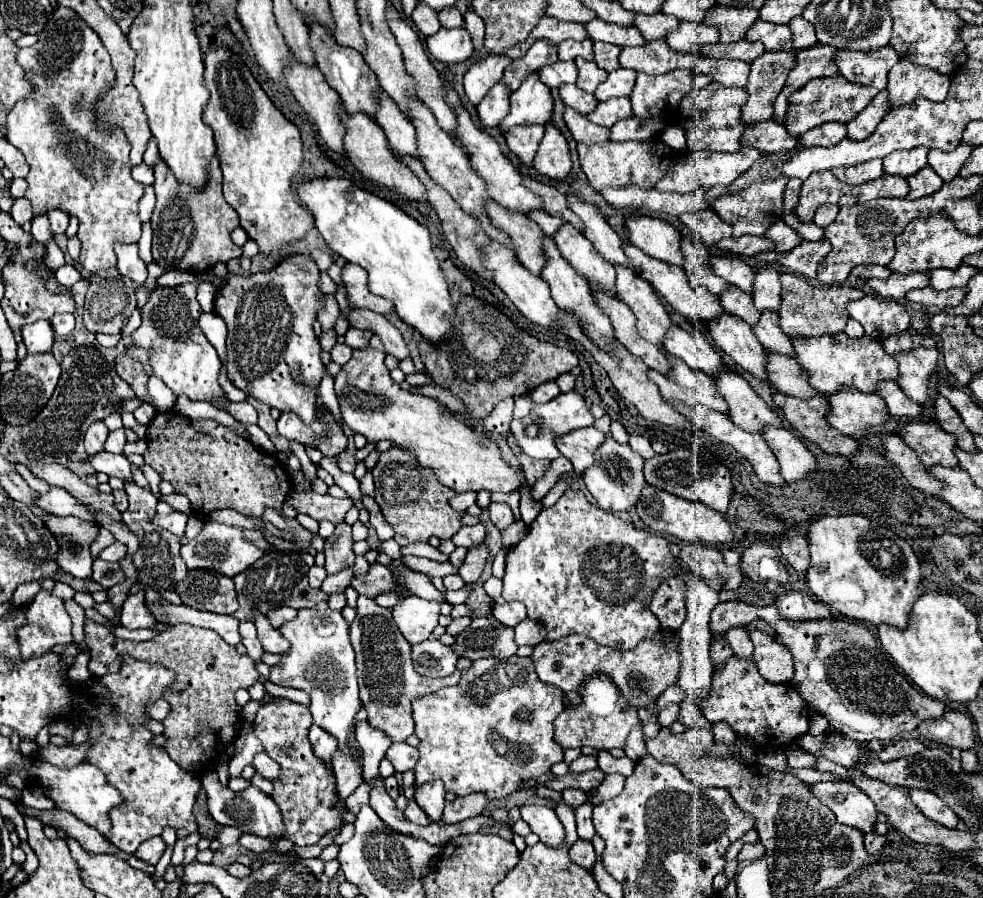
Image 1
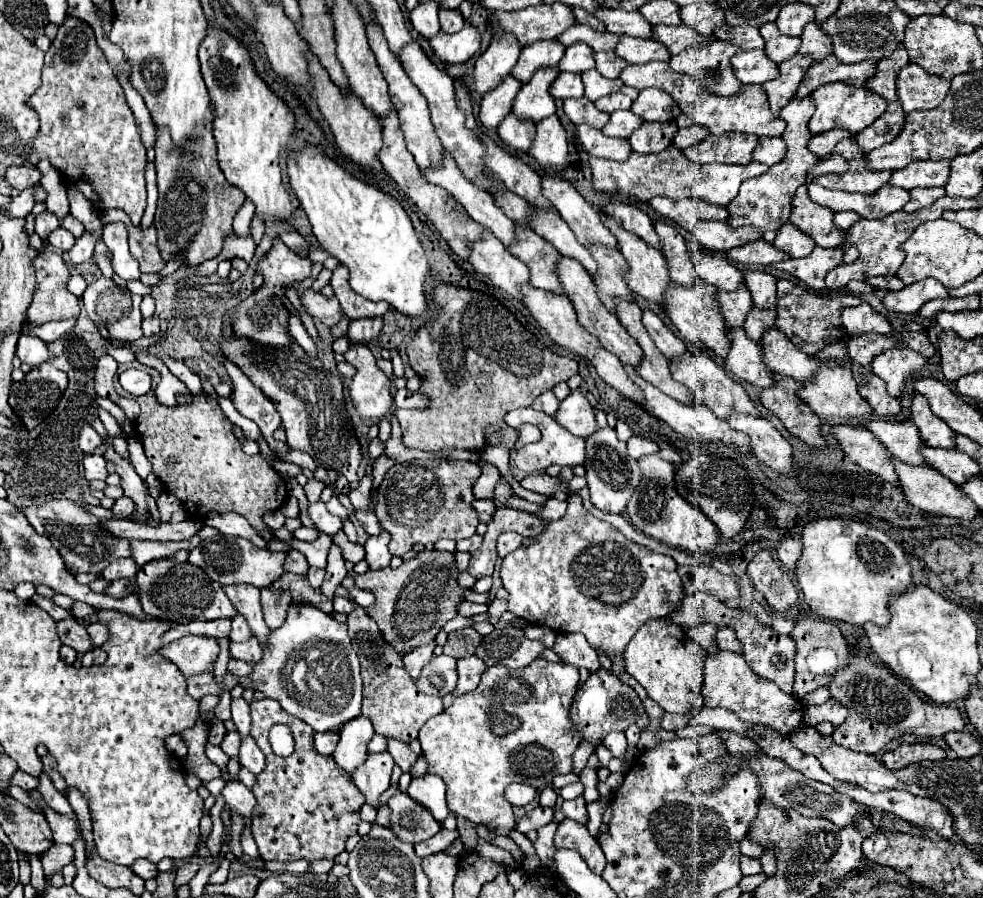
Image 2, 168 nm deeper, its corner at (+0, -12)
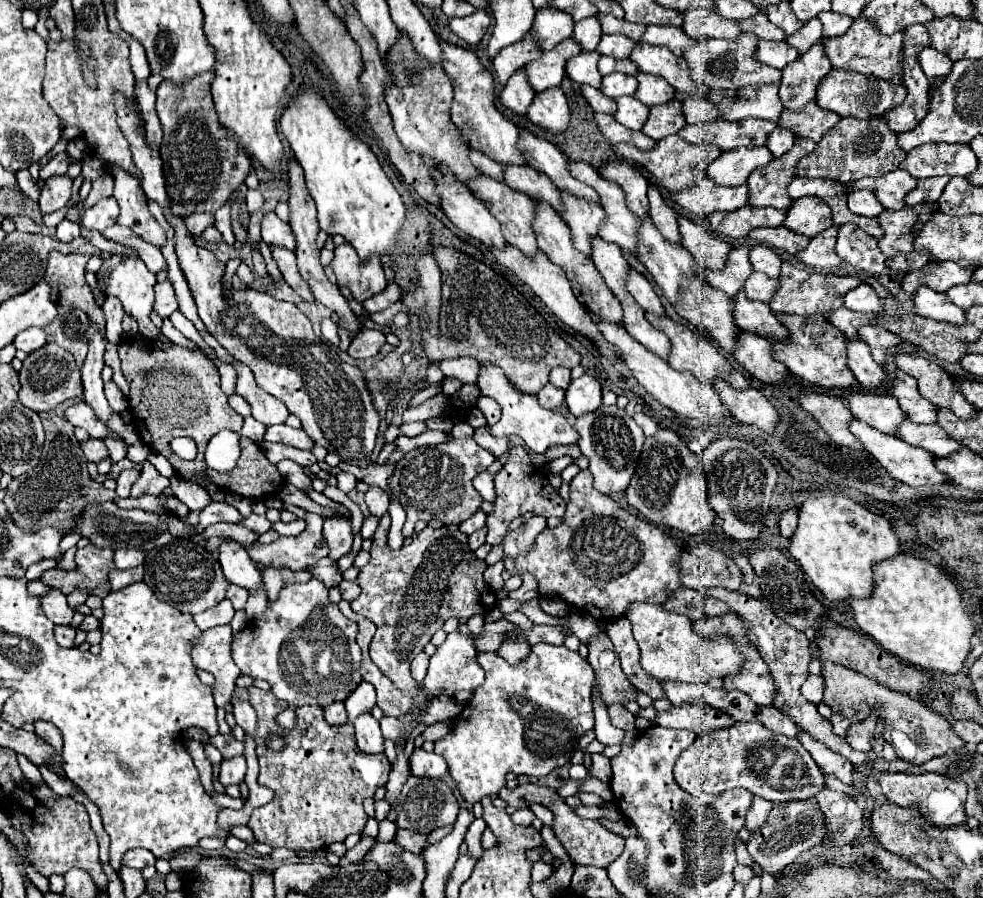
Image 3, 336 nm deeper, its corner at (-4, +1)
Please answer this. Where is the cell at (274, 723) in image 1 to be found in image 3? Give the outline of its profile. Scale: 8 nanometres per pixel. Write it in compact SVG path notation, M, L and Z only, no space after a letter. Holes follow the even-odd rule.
M249 688L249 702L257 712L257 758L259 758L259 778L261 786L267 786L275 792L275 798L253 810L249 818L249 828L255 838L273 848L291 848L291 850L321 850L331 846L333 842L345 842L349 834L361 834L367 814L363 812L363 800L373 796L379 786L385 786L391 762L385 754L365 754L357 748L353 726L331 726L323 718L321 706L301 706L295 708L295 728L283 730L277 724L277 716L289 708L287 702L275 698L273 692L263 692L259 688ZM269 734L281 734L287 740L287 746L281 752L273 752L265 746Z

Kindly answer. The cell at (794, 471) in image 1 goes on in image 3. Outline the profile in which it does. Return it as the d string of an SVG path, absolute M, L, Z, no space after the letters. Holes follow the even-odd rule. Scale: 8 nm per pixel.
M715 378L713 388L721 396L723 406L737 420L745 424L753 424L767 434L773 432L773 426L777 424L777 410L769 404L769 400L757 388L735 390L723 378Z

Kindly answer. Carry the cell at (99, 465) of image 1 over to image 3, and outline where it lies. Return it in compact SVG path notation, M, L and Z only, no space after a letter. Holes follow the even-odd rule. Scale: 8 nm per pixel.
M87 438L85 442L81 442L81 450L83 450L85 458L91 460L91 462L101 462L109 456L109 450L107 450L105 442L97 440L97 438Z

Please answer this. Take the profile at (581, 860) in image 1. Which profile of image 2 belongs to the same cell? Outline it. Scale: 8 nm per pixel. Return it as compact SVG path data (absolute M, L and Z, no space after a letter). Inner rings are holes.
M565 819L558 824L554 837L554 845L567 849L575 849L585 863L589 865L589 869L597 875L601 875L601 871L605 869L605 855L599 847L599 843L589 835L587 827L573 823L571 819Z

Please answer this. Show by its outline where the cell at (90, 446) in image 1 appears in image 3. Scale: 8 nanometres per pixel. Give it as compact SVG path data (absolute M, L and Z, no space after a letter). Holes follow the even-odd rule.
M87 402L73 404L65 410L65 420L71 422L73 426L79 426L89 432L93 438L105 438L107 436L107 426L95 416L93 408Z

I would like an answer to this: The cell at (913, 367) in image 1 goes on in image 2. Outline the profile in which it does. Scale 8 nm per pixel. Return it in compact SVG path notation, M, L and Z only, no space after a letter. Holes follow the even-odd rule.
M895 347L891 351L885 351L873 359L871 367L877 377L881 377L887 383L889 395L895 399L901 399L907 391L907 381L915 373L919 373L927 365L927 359L923 355L917 355L917 351L909 351L907 347Z

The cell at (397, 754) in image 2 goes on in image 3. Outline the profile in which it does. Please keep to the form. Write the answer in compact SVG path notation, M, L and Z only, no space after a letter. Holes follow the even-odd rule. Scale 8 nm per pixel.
M383 716L379 722L381 722L381 730L383 730L383 736L385 736L385 738L397 740L397 738L403 734L401 722L399 722L397 718L393 718L393 716Z

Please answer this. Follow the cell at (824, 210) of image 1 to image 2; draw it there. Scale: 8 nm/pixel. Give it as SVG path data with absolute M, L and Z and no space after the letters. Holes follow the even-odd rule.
M841 211L841 213L835 213L833 215L833 221L835 221L835 227L843 227L843 229L847 229L849 225L853 225L855 223L855 219L859 219L859 215L857 213L853 213L853 211Z

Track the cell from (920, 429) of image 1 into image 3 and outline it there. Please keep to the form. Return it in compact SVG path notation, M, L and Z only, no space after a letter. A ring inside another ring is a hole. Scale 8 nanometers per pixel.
M851 392L845 394L845 400L849 404L851 414L867 422L869 426L885 432L885 434L897 434L897 426L905 420L905 412L897 406L897 400L887 394L873 394L873 392Z

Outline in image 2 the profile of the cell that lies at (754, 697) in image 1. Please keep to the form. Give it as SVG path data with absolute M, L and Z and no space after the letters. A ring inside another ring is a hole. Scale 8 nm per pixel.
M717 651L705 661L705 687L703 687L705 707L731 709L741 721L755 725L769 725L781 735L791 735L803 725L803 705L797 697L783 693L775 683L769 683L755 675L745 659L731 651Z

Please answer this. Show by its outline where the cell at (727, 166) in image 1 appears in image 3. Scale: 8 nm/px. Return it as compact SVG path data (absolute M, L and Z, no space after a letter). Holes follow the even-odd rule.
M745 146L731 152L723 152L709 166L709 178L721 186L745 184L749 174L773 160L773 154L767 146Z

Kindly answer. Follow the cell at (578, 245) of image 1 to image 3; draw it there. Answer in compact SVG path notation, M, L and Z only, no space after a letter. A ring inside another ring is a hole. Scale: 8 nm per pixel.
M503 166L505 174L505 184L511 188L527 194L533 200L543 200L549 202L557 212L561 212L561 202L559 202L559 190L541 174L539 170L533 170L533 166Z

